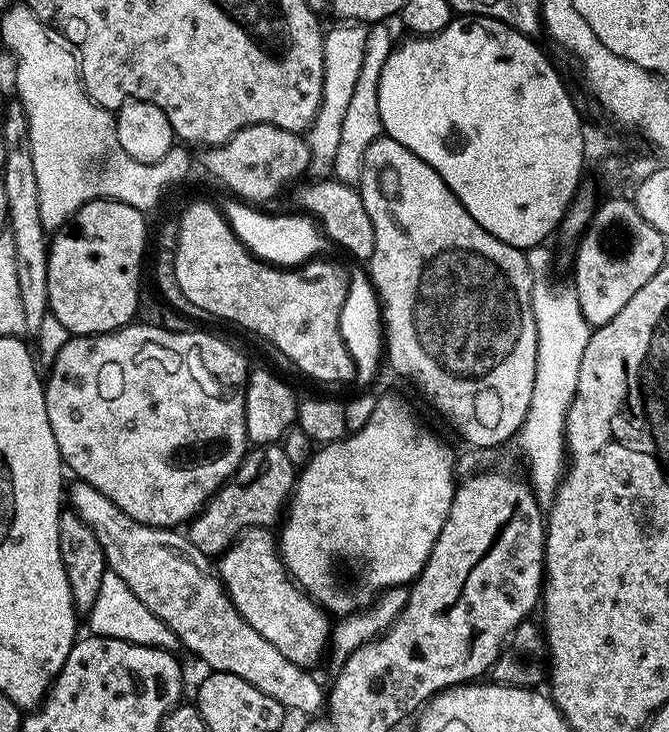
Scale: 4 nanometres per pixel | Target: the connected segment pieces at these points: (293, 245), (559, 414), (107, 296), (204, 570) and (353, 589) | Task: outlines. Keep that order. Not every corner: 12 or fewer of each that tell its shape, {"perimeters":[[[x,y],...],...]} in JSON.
{"perimeters":[[[234,196],[220,208],[257,259],[297,267],[327,237],[306,214],[264,214]],[[548,246],[527,249],[536,373],[518,433],[536,501],[566,468],[564,423],[593,329]],[[92,200],[48,245],[48,311],[72,336],[137,319],[148,224]],[[85,480],[71,511],[108,571],[205,669],[286,710],[313,673],[266,642],[183,531],[146,526]],[[402,397],[317,447],[278,532],[336,618],[411,585],[458,460]]]}

